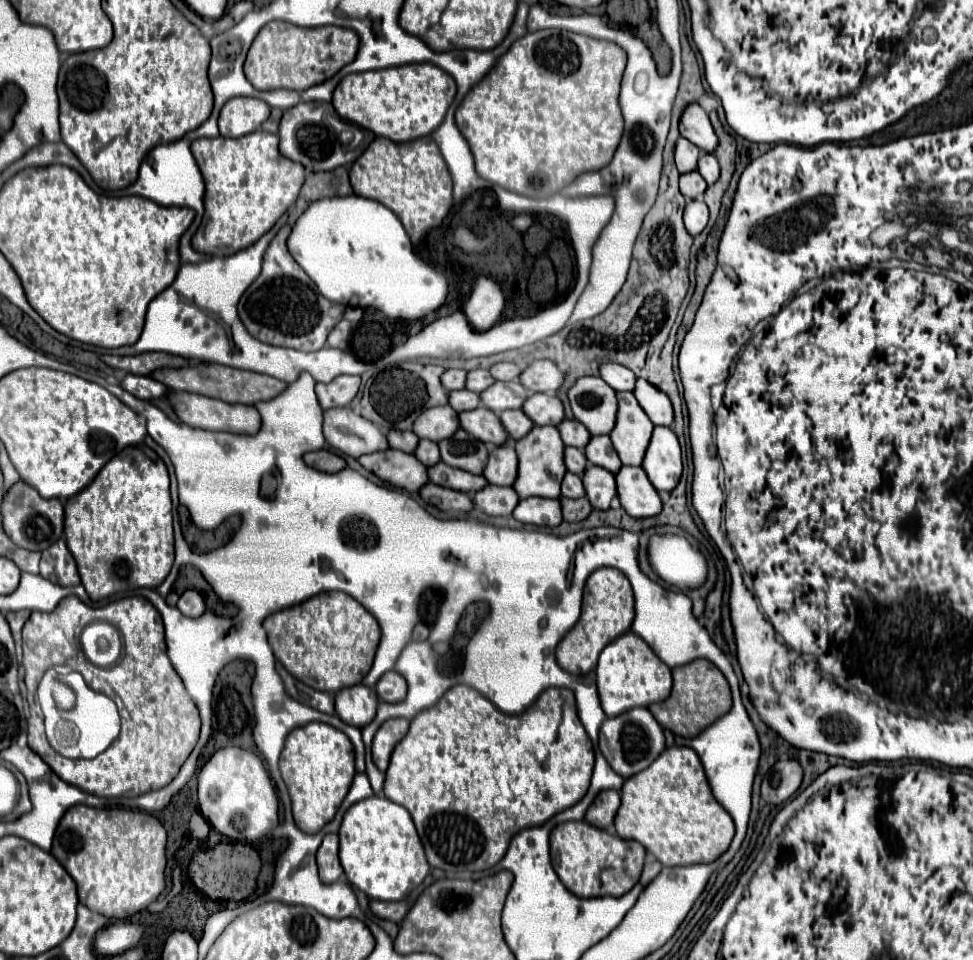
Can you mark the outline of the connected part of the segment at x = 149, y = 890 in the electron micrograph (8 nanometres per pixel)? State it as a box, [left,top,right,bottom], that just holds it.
[50,806,166,918]

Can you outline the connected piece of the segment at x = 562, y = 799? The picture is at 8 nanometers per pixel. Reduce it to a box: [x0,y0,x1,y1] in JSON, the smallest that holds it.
[384,684,594,872]

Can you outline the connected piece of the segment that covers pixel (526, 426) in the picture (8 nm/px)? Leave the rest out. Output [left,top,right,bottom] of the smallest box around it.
[500,410,534,440]

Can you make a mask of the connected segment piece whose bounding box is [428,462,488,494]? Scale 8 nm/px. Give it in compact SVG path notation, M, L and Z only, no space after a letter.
M438 462L436 466L430 466L428 468L428 478L430 478L430 482L434 482L438 486L454 488L454 490L460 490L460 492L466 492L466 494L474 494L488 484L484 476L474 476L466 470L446 466L444 462Z

